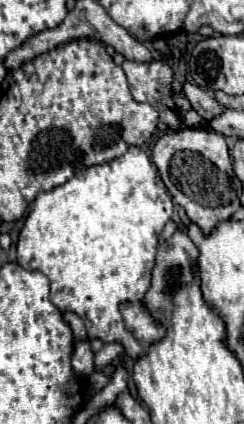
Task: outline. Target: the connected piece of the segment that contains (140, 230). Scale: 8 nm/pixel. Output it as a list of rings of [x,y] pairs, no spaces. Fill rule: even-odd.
[[[130,146],[130,150],[120,158],[90,166],[54,190],[38,194],[28,218],[25,218],[24,228],[20,230],[18,264],[26,270],[38,270],[48,276],[50,302],[54,302],[60,312],[78,314],[84,320],[90,338],[118,342],[124,346],[124,354],[138,358],[146,352],[146,348],[142,348],[142,344],[124,326],[120,306],[124,302],[140,302],[144,298],[144,292],[150,286],[158,236],[164,230],[164,224],[172,218],[172,212],[172,196],[158,178],[158,170],[148,152],[138,146]]]

